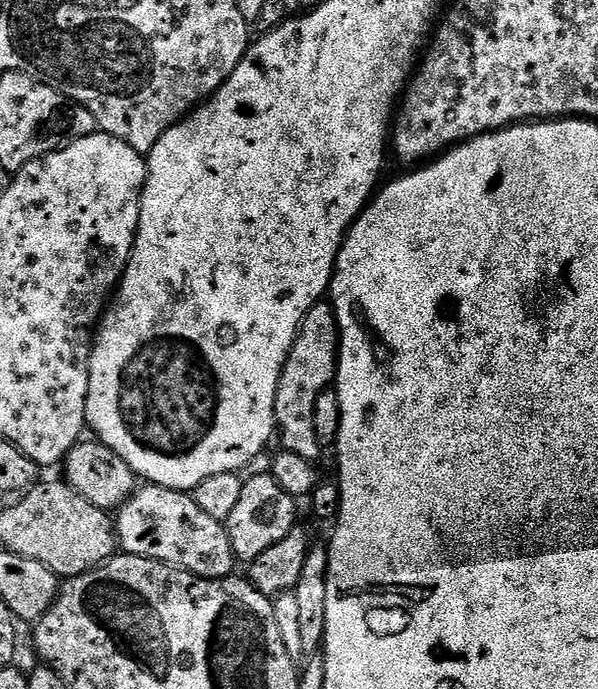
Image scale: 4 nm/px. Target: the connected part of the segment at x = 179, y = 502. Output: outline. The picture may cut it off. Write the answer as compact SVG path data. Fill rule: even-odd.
M157 484L137 487L130 499L115 513L114 523L119 547L127 555L173 564L175 568L185 568L205 580L222 580L231 577L235 573L232 571L238 567L225 521L210 518L210 514L206 514L206 510L198 506L195 495L187 492L179 492L173 488L159 488Z

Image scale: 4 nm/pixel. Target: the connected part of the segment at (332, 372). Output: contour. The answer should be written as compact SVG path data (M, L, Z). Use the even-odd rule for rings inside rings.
M331 303L315 304L300 323L292 353L286 358L276 395L276 426L283 451L302 454L316 462L320 456L320 432L316 429L316 403L320 392L333 387L340 363L340 327Z

